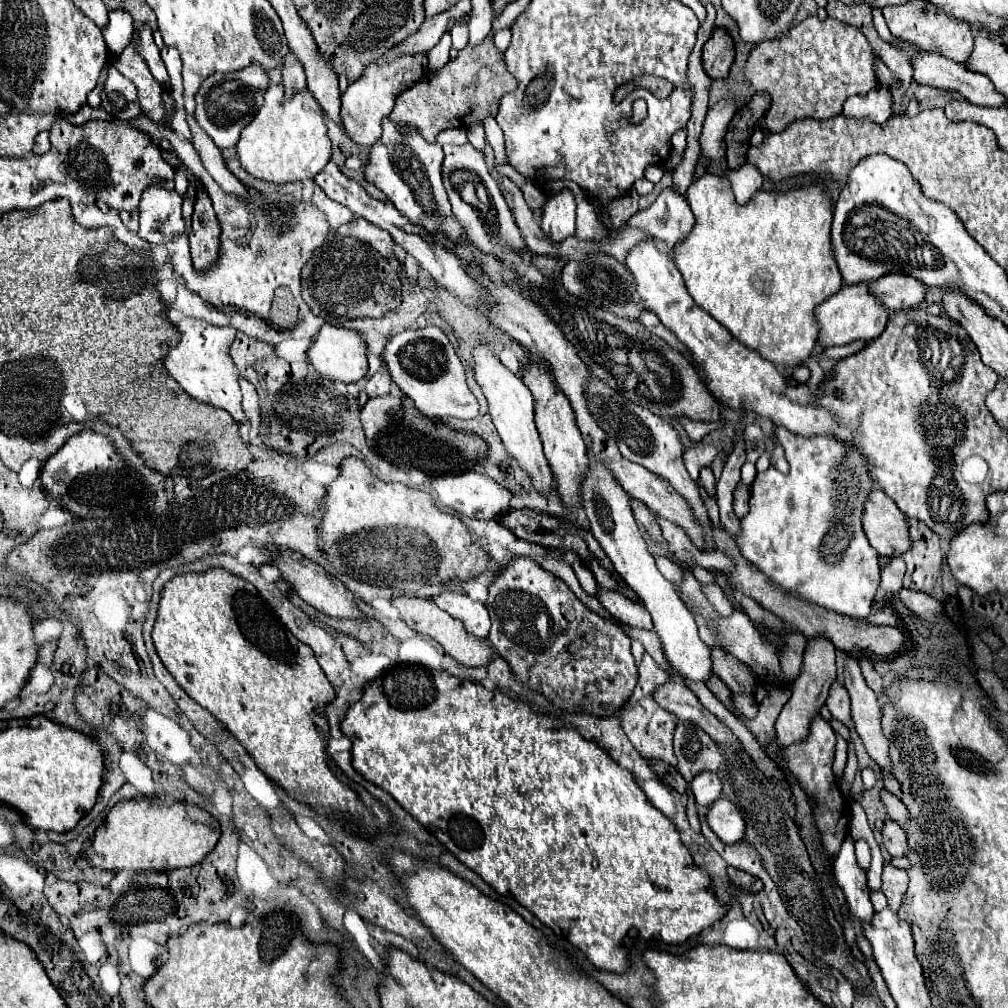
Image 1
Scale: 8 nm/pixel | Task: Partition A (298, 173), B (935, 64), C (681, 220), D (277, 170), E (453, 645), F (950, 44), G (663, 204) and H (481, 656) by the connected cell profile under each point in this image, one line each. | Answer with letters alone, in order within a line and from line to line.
A D
B
C G
E H
F

